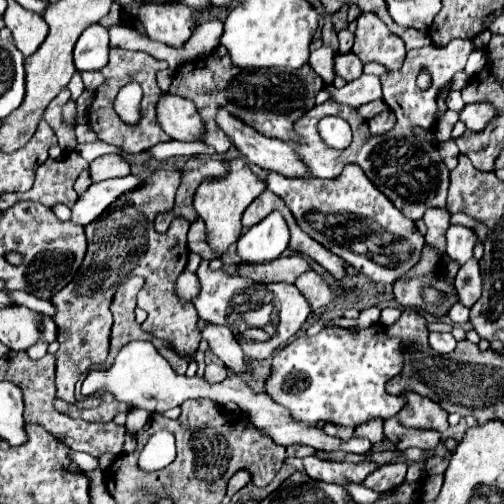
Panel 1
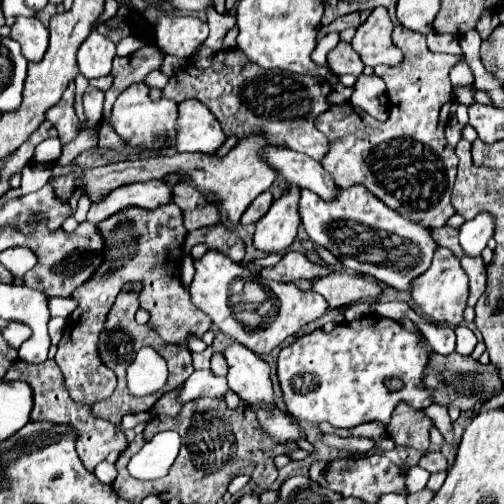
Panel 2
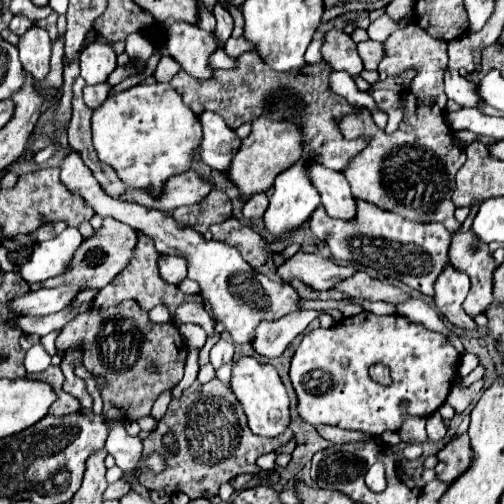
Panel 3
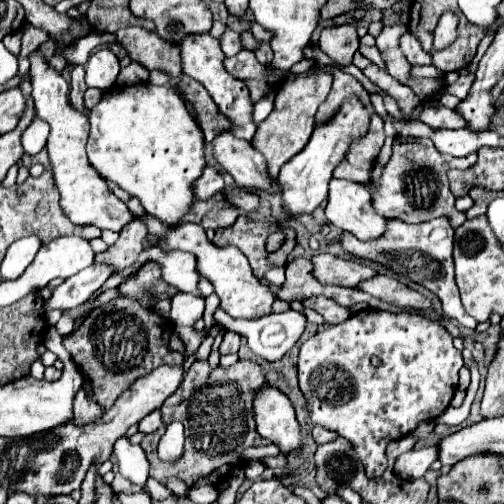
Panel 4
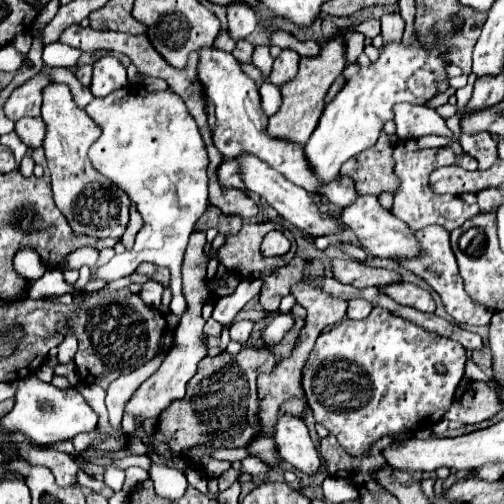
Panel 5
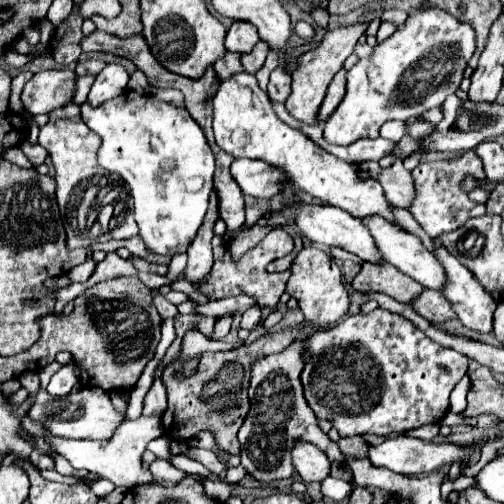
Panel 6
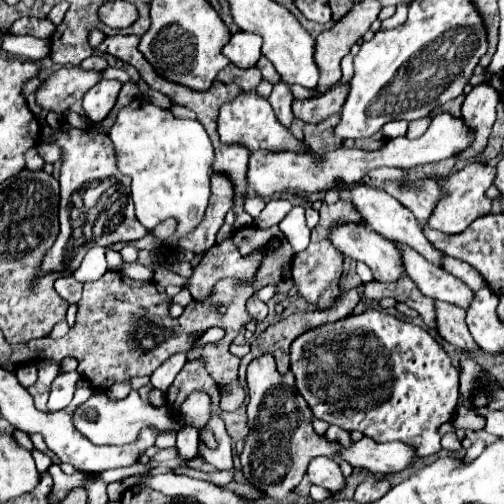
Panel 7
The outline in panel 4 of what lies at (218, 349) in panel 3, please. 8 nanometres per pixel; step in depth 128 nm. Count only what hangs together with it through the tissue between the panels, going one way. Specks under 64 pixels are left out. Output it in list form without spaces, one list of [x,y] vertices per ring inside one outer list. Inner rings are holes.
[[[226,332],[224,334],[224,340],[220,344],[220,356],[226,356],[226,354],[236,354],[240,348],[240,336],[236,332]]]

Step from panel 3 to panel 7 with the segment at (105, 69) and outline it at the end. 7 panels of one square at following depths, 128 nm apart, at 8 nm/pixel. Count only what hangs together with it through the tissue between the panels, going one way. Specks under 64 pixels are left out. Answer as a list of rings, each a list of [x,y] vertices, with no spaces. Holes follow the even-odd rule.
[[[100,80],[96,88],[90,88],[88,94],[84,94],[84,112],[90,120],[104,120],[108,112],[114,108],[118,92],[122,88],[122,82],[118,80]]]

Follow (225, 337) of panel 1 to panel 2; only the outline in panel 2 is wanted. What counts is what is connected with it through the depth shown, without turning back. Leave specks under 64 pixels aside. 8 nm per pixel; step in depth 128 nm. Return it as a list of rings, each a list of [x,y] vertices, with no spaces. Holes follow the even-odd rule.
[[[230,340],[222,354],[228,362],[228,386],[232,392],[236,392],[244,402],[274,406],[270,366],[236,340]]]

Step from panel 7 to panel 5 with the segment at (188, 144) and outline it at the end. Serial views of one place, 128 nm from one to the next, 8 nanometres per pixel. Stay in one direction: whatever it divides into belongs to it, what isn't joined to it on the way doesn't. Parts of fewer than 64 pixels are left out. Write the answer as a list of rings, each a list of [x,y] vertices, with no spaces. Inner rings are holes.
[[[144,86],[120,88],[104,98],[94,98],[86,106],[86,114],[102,130],[100,138],[88,150],[92,166],[114,186],[122,188],[136,202],[138,212],[144,218],[134,248],[116,254],[108,264],[98,266],[98,270],[90,274],[90,282],[110,282],[130,276],[142,262],[168,266],[172,286],[176,286],[170,312],[182,316],[186,312],[180,276],[182,258],[194,224],[208,206],[208,156],[198,126],[178,94],[172,90],[150,92]]]

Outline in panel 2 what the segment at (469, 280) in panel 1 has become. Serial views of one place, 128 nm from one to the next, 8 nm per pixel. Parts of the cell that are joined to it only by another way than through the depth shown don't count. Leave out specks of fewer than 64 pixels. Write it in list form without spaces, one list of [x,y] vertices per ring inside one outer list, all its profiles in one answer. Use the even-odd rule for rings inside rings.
[[[464,256],[460,260],[468,280],[470,280],[470,296],[468,296],[468,306],[474,306],[478,302],[478,298],[484,294],[484,288],[486,288],[486,266],[482,262],[480,256],[476,258],[470,258],[470,256]]]

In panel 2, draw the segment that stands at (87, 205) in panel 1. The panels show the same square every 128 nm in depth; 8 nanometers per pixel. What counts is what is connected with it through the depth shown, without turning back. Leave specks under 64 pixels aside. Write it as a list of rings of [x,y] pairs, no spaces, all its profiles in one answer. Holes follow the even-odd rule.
[[[166,180],[132,182],[132,184],[124,184],[112,192],[108,192],[102,200],[92,202],[86,218],[88,218],[88,222],[98,224],[122,208],[128,208],[128,206],[156,208],[170,200],[172,200],[172,186]]]

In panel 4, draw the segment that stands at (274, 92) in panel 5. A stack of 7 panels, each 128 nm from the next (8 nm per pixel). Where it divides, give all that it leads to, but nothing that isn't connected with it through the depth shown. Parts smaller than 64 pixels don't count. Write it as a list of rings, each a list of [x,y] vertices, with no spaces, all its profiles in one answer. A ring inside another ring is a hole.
[[[268,94],[268,96],[264,96],[264,98],[254,106],[254,114],[252,114],[254,124],[262,122],[262,120],[272,112],[272,108],[274,108],[274,94]]]

